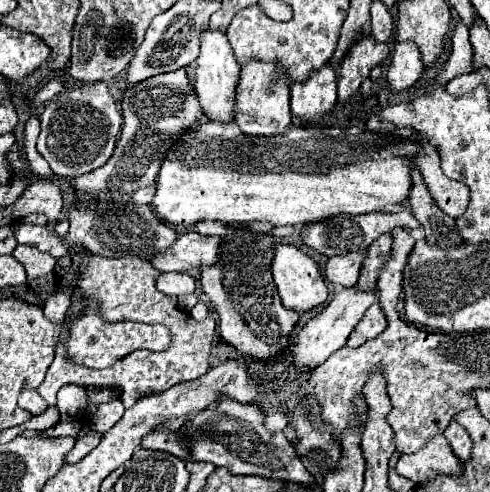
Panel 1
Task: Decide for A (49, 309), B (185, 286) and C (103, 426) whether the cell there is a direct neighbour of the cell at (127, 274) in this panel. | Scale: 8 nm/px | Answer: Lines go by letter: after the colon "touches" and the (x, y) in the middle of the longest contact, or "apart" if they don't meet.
A: touches (64, 316)
B: touches (162, 291)
C: touches (122, 402)

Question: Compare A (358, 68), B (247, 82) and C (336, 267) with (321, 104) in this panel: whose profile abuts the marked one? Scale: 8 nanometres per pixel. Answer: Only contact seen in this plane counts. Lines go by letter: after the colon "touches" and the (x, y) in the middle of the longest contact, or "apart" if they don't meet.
A: touches (336, 86)
B: touches (289, 101)
C: apart

